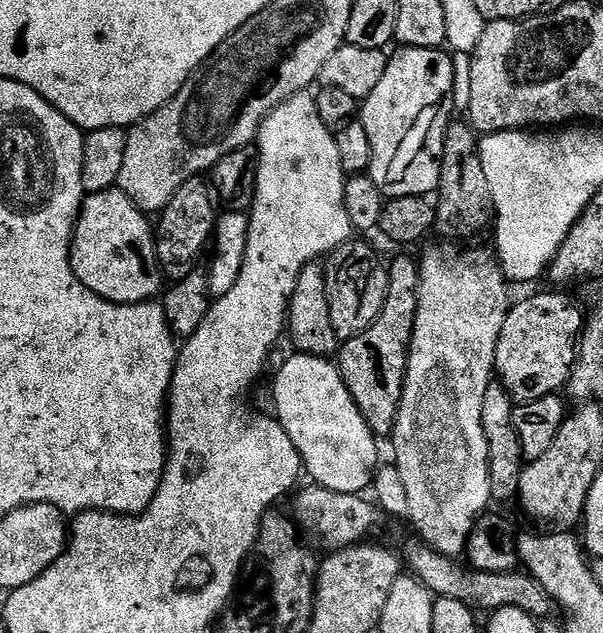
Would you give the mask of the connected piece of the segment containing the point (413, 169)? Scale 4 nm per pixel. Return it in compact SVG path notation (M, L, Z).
M404 47L396 50L397 54L392 54L387 63L387 71L383 71L383 79L379 79L375 91L371 91L371 95L364 98L363 104L359 109L359 119L363 123L363 127L367 127L367 135L371 139L371 163L369 164L367 173L373 178L375 187L385 199L394 197L423 197L432 194L436 190L439 179L441 178L441 156L443 155L443 143L445 142L445 131L451 124L451 117L441 110L441 104L449 97L449 92L453 89L453 61L444 48L440 49L407 49Z

